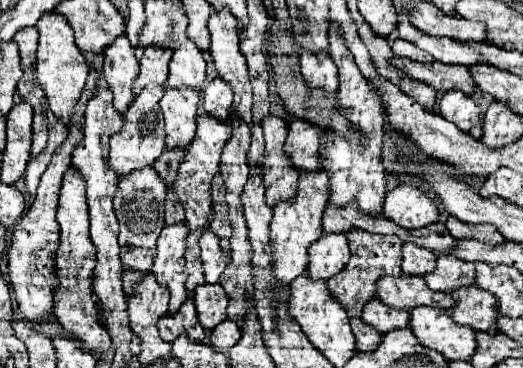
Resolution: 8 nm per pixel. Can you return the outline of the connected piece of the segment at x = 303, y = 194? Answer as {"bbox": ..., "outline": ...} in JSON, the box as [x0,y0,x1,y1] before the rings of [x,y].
{"bbox":[270,171,328,289],"outline":[[[326,171],[300,173],[298,195],[292,203],[278,203],[274,207],[274,219],[270,223],[270,245],[272,245],[272,289],[288,287],[308,267],[308,247],[318,241],[322,231],[322,215],[328,203],[328,175]]]}

